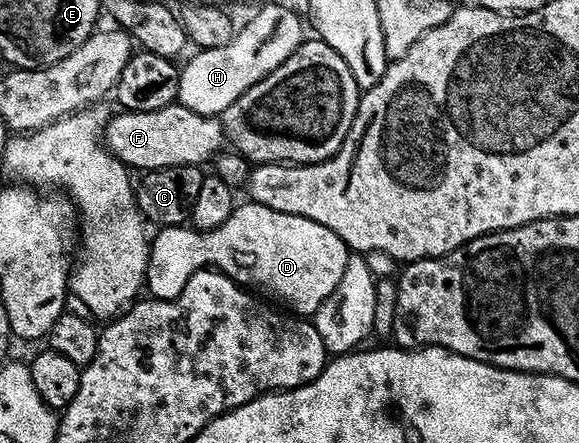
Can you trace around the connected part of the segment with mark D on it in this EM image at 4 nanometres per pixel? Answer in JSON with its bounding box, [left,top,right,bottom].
[147,202,351,318]

